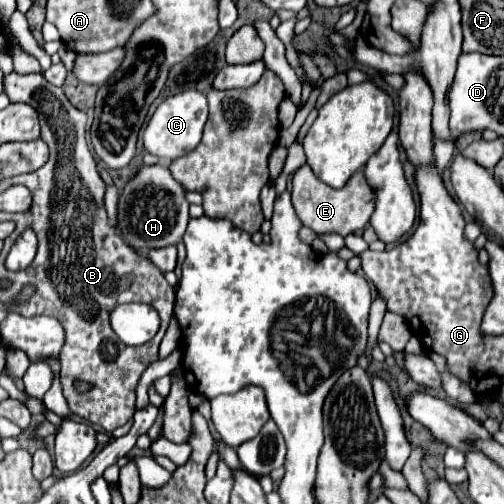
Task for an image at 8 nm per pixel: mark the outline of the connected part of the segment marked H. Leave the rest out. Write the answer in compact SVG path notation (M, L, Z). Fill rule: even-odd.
M154 164L142 166L128 180L118 198L118 234L134 250L152 250L148 252L148 256L162 272L172 272L176 268L178 252L172 244L178 244L182 240L182 234L186 232L186 224L190 220L190 202L184 196L186 190L172 178L170 170L164 164Z

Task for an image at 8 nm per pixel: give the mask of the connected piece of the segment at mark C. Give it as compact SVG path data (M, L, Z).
M198 90L178 92L170 98L166 98L152 114L152 118L142 134L144 148L150 154L154 154L166 162L176 160L176 158L192 152L200 144L206 118L208 118L208 104L206 104L206 96L202 92L198 92Z

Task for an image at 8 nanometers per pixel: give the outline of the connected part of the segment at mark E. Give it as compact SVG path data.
M304 164L298 168L298 172L294 172L294 178L292 178L292 206L298 214L298 218L302 220L302 224L312 228L318 236L322 236L322 234L348 236L348 234L362 230L368 224L368 220L374 212L374 192L368 186L368 182L360 170L346 182L344 188L336 190L336 188L330 188L324 182L320 182L312 174L312 168L308 164Z

